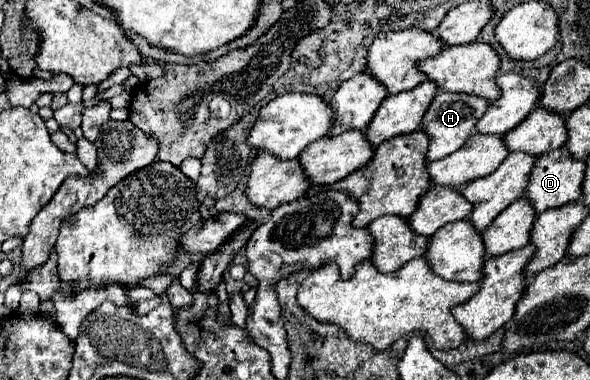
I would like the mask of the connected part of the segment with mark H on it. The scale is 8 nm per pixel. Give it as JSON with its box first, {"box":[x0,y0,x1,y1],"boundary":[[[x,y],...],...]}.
{"box":[422,92,490,162],"boundary":[[[440,92],[436,94],[436,98],[432,100],[432,104],[428,106],[424,118],[422,118],[422,130],[428,136],[428,152],[426,152],[426,160],[434,162],[440,160],[444,156],[448,156],[450,152],[456,152],[466,138],[474,132],[474,124],[478,122],[478,118],[486,112],[486,108],[490,106],[488,100],[478,98],[478,96],[468,96],[468,94],[450,94],[450,92]]]}

